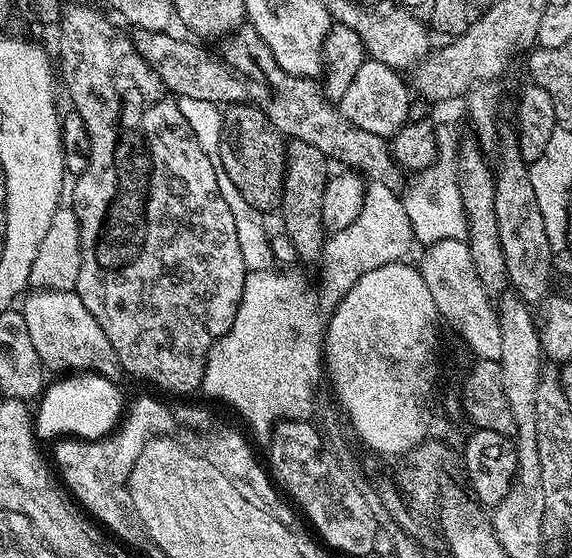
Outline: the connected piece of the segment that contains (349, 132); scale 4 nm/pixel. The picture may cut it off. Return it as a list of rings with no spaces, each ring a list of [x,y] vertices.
[[[240,27],[231,33],[223,43],[222,60],[230,65],[240,77],[247,78],[248,82],[255,84],[256,81],[257,84],[263,85],[259,89],[260,102],[258,101],[258,104],[261,106],[264,115],[269,119],[269,123],[273,123],[273,127],[277,127],[277,131],[283,134],[284,138],[291,141],[304,141],[313,147],[317,147],[317,151],[324,153],[332,162],[340,161],[343,164],[340,166],[351,171],[358,171],[368,182],[385,183],[385,187],[396,191],[404,188],[404,170],[397,164],[384,137],[373,135],[373,131],[361,131],[361,127],[349,123],[349,119],[345,119],[339,112],[338,104],[330,101],[327,94],[314,80],[289,75],[289,71],[285,71],[277,63],[277,59],[273,57],[273,51],[269,51],[265,39],[255,29]]]

